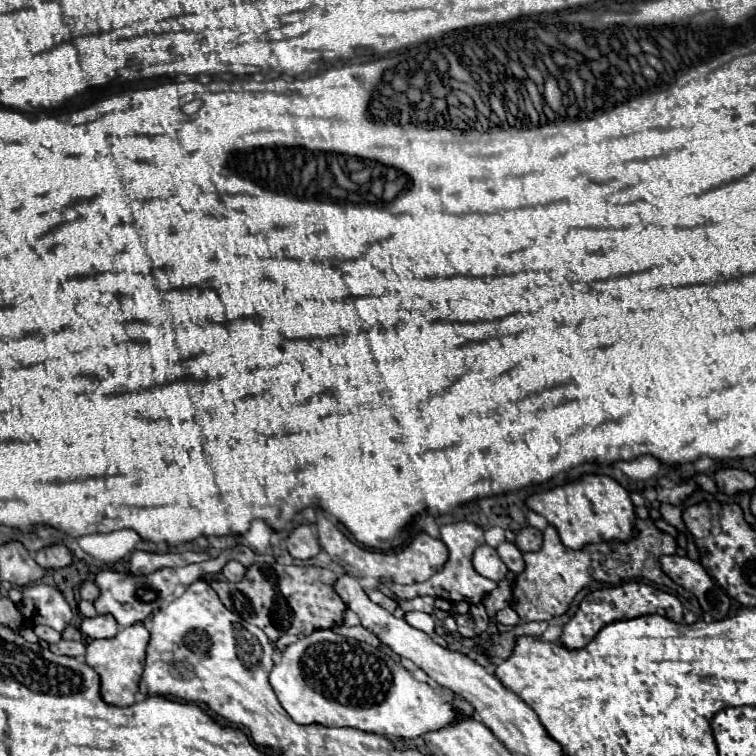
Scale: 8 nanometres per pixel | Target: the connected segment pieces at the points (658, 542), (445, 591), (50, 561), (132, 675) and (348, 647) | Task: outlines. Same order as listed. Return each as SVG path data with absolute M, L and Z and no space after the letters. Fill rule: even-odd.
M637 519L639 535L629 543L591 543L581 551L565 549L555 527L547 527L543 533L543 547L535 553L523 553L525 573L515 579L513 585L513 609L519 613L521 621L549 621L551 617L563 615L573 601L573 597L593 579L601 583L617 585L617 581L641 579L661 585L661 565L659 557L675 553L677 541L669 533L657 529L649 519Z
M461 521L461 523L451 523L451 525L443 525L441 527L441 541L449 547L449 561L445 563L443 571L435 573L433 577L429 577L425 583L413 583L413 585L393 585L393 593L397 597L403 599L415 599L415 597L439 597L439 599L447 599L449 603L459 603L459 601L469 601L469 603L481 603L489 591L493 591L497 587L495 581L481 577L473 565L471 565L471 557L473 551L483 545L483 529L475 523L469 521Z
M55 545L55 547L45 547L45 549L37 551L35 561L45 569L63 569L63 567L71 565L73 557L71 557L67 547Z
M135 623L131 627L121 629L111 639L95 639L87 645L85 663L93 667L101 677L101 695L107 703L117 707L127 707L135 703L135 695L139 691L139 679L145 669L145 649L149 643L149 631L143 623Z
M329 629L315 631L299 639L297 643L289 645L283 651L281 663L273 667L269 681L283 709L299 725L321 723L327 727L353 727L383 737L415 739L429 731L443 729L455 723L455 719L459 717L457 695L453 691L437 689L423 681L417 681L407 669L403 669L389 653L381 651L379 647L371 647L367 643L341 637Z

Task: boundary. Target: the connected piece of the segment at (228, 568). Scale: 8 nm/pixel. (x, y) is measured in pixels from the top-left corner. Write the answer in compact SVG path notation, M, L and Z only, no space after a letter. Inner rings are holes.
M229 561L225 567L223 567L223 577L227 579L227 581L241 581L243 577L245 577L245 567L241 565L241 563L237 563L237 561Z

